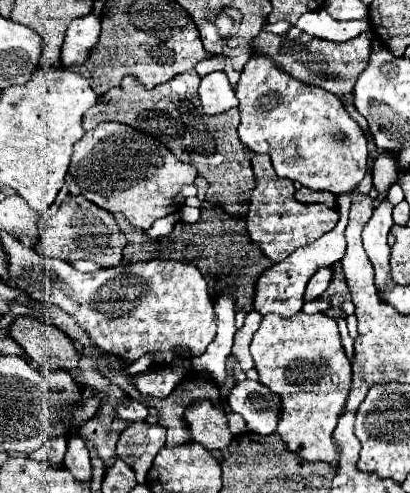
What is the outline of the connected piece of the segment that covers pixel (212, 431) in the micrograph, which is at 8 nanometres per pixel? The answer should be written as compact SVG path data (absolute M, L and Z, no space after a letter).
M209 400L193 402L191 410L187 410L187 422L193 430L193 440L203 444L207 450L223 450L233 438L227 428L225 412L213 408Z

